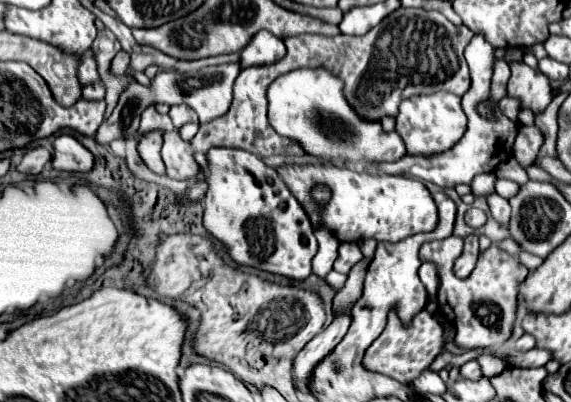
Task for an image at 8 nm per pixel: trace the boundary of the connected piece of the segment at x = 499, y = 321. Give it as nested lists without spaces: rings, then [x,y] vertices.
[[[454,235],[424,243],[420,249],[422,261],[438,265],[440,289],[438,309],[456,327],[456,345],[462,349],[488,349],[506,343],[512,337],[512,327],[518,317],[518,285],[528,277],[528,269],[520,265],[512,255],[492,245],[480,253],[476,269],[466,279],[458,279],[453,273],[453,262],[463,250],[463,239]]]

